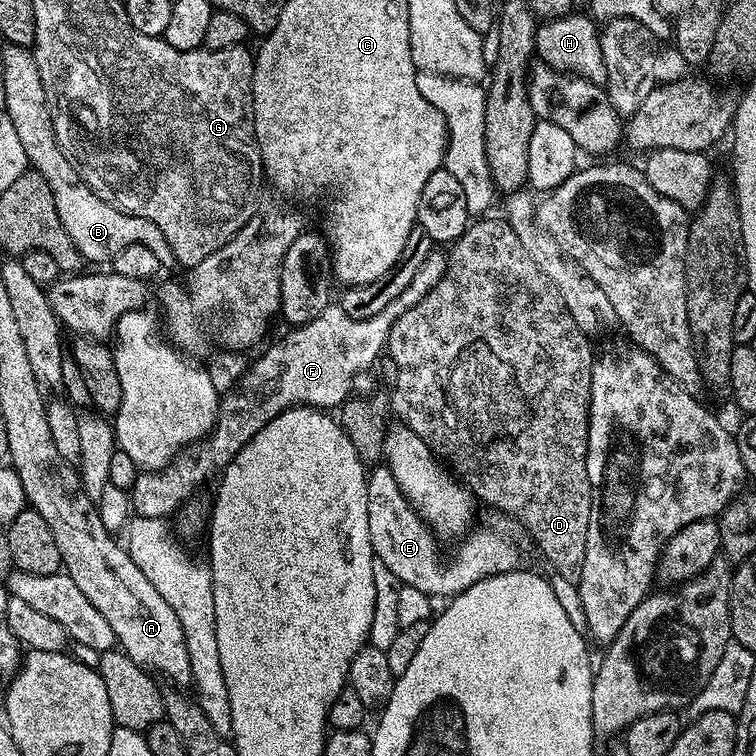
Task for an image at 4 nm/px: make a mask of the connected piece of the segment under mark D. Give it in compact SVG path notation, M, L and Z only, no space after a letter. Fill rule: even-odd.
M480 218L469 223L467 230L451 245L447 253L448 269L433 288L402 318L392 324L386 345L386 356L392 359L396 367L396 396L394 392L394 412L408 425L422 442L439 458L459 479L477 501L485 500L492 508L501 508L509 512L526 531L532 535L534 543L540 547L542 555L555 575L566 578L569 586L579 585L582 578L582 558L586 554L586 530L590 526L590 478L586 474L586 454L588 453L588 411L590 410L590 382L592 381L592 361L594 351L589 333L583 332L574 322L566 302L562 302L560 292L542 274L542 270L526 254L522 242L507 219L488 220Z

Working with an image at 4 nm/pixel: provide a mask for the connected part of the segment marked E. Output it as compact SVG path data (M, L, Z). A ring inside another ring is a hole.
M376 466L367 473L367 477L366 522L370 525L372 554L386 564L401 585L414 587L431 598L451 598L474 586L482 578L514 572L521 567L520 552L515 542L496 528L473 527L459 541L461 544L452 556L452 564L443 560L440 557L440 544L436 541L439 540L437 533L412 509L412 503L404 497L398 482L394 482L392 471L387 466Z

